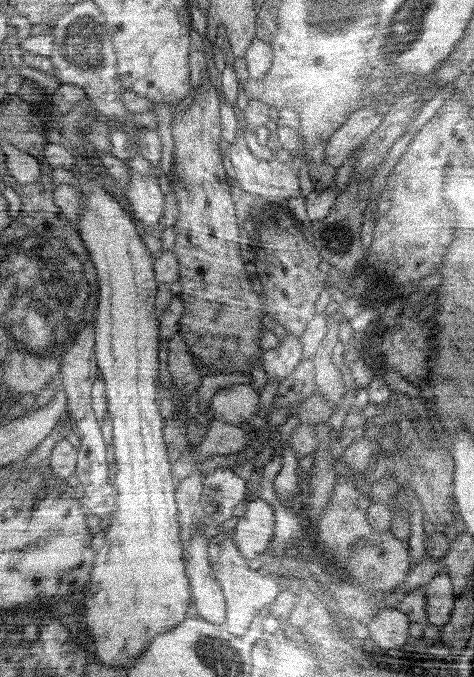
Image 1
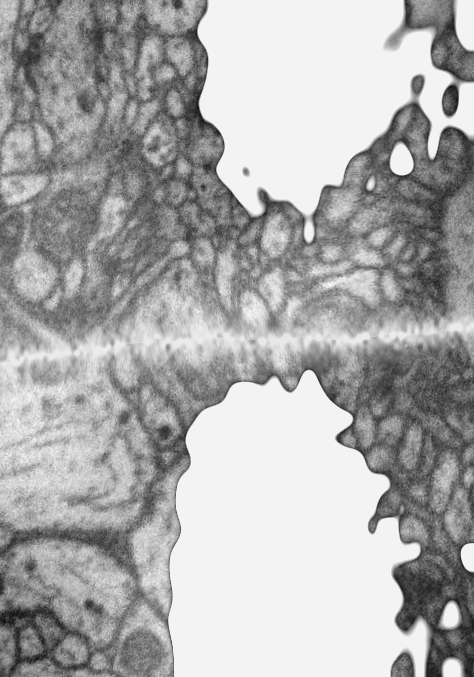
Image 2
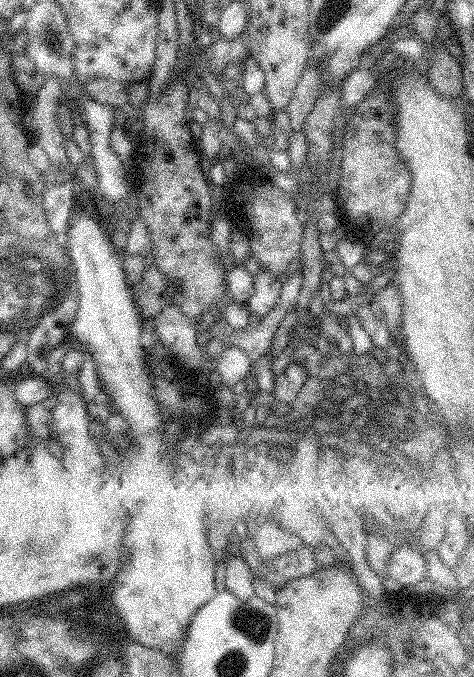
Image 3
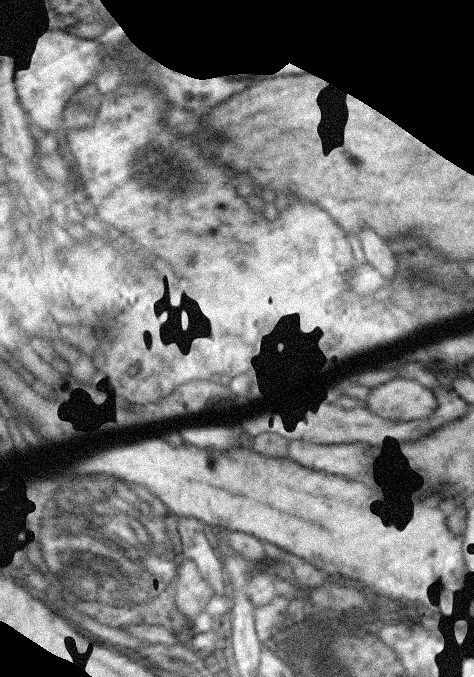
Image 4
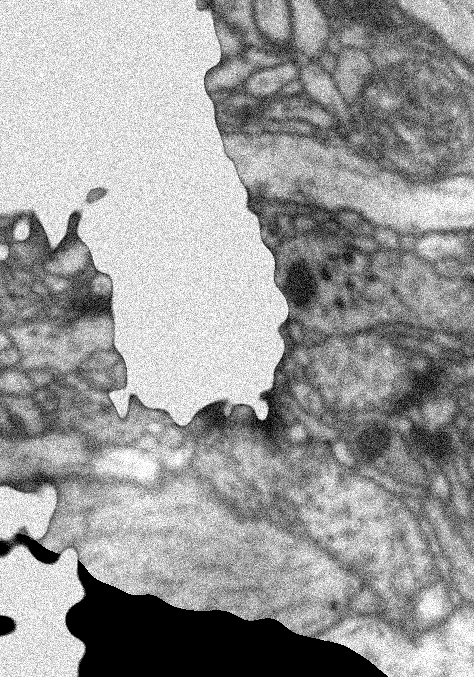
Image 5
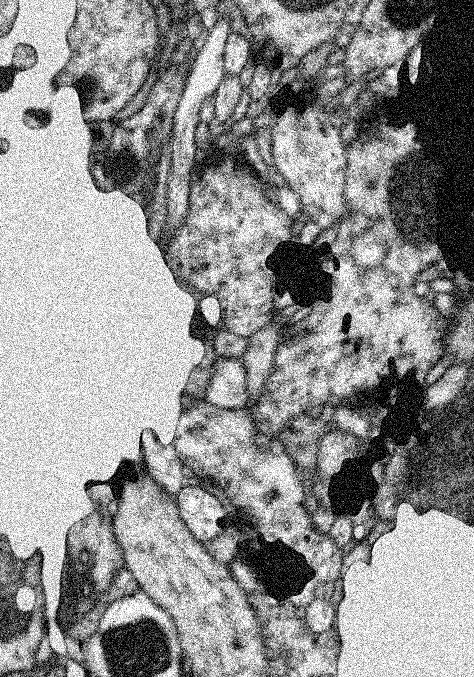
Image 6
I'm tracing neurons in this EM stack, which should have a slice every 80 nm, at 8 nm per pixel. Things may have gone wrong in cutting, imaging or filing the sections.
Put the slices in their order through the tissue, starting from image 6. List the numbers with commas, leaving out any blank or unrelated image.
6, 4, 5, 1, 3, 2

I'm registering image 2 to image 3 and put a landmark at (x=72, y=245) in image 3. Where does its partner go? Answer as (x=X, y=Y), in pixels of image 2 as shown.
(x=120, y=171)

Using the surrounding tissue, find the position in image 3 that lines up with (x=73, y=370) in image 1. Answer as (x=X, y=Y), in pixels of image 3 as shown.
(x=41, y=346)

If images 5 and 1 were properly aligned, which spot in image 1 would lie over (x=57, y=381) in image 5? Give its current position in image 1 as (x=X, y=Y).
(x=418, y=547)

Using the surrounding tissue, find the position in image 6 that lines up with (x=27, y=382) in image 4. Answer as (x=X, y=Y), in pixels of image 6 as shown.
(x=173, y=108)

